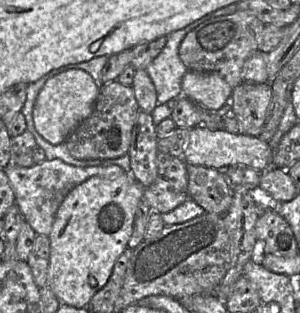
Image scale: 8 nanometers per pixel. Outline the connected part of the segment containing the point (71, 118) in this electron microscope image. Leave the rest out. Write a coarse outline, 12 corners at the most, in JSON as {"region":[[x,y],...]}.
{"region":[[80,69],[50,78],[34,127],[54,145],[91,114],[99,86]]}

